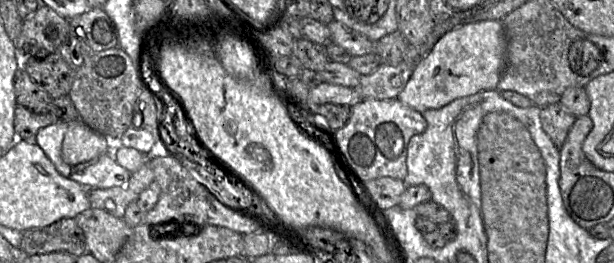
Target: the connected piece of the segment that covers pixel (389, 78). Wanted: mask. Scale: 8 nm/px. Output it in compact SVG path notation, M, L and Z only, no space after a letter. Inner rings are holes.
M400 63L399 65L386 65L381 64L372 74L369 75L361 75L360 83L358 87L353 89L358 89L360 94L362 95L363 99L377 99L377 100L391 100L397 99L400 93L403 91L405 86L407 85L409 79L412 76L414 67L406 64Z

